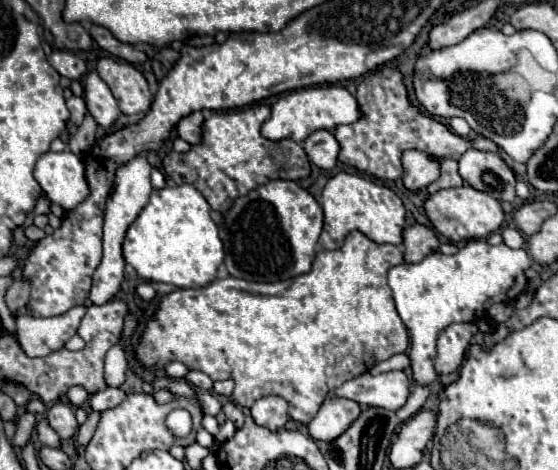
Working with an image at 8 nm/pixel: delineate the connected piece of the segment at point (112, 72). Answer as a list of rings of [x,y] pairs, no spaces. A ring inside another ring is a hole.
[[[101,58],[97,74],[109,84],[123,114],[145,114],[151,106],[151,92],[145,76],[129,62],[115,62],[115,58]]]

